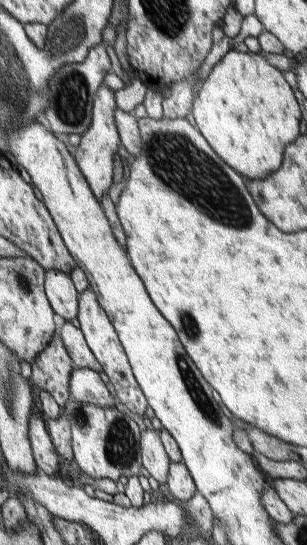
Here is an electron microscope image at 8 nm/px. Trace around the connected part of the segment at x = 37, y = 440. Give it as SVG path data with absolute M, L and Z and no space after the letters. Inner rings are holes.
M34 416L30 420L30 436L38 470L50 477L59 476L59 466L61 466L59 455L53 446L43 420L39 416Z

